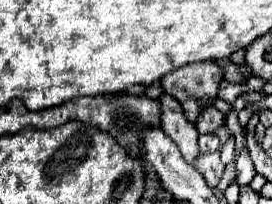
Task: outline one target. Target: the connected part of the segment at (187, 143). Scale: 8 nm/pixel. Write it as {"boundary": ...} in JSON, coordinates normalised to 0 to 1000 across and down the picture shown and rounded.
{"boundary":[[[596,456],[581,475],[581,495],[588,495],[588,534],[596,534],[596,574],[588,574],[596,603],[588,613],[596,613],[603,652],[654,711],[669,770],[691,799],[713,799],[728,770],[728,642],[721,642],[721,623],[684,593],[662,505],[640,475]]]}

